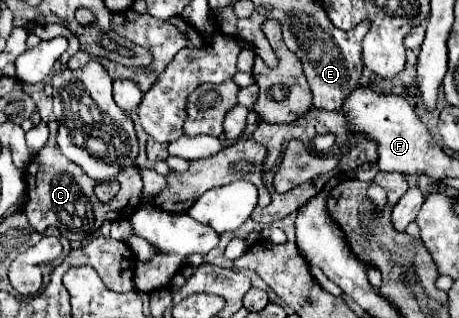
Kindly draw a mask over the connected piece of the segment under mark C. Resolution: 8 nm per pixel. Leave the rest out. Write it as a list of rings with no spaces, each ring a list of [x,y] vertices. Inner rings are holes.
[[[48,122],[50,128],[50,138],[46,142],[46,146],[34,156],[34,160],[28,166],[28,174],[26,174],[26,202],[22,206],[22,210],[26,212],[30,226],[36,232],[44,232],[48,226],[58,228],[68,240],[84,240],[84,238],[92,238],[104,220],[126,220],[130,218],[138,204],[142,202],[142,178],[138,168],[128,168],[124,172],[120,172],[116,176],[116,182],[120,184],[118,194],[110,200],[110,202],[100,202],[94,194],[94,186],[96,180],[92,180],[88,174],[84,174],[84,170],[66,160],[56,144],[56,132],[58,132],[58,122]]]

